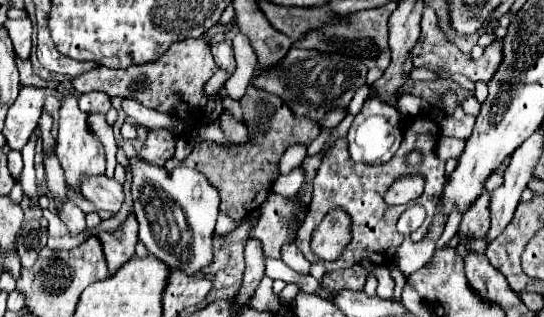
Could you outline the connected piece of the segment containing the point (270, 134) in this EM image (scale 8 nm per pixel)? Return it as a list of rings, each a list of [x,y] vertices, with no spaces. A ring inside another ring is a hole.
[[[253,85],[247,87],[247,93],[239,103],[251,141],[233,145],[231,149],[219,147],[211,141],[199,141],[195,143],[191,155],[181,161],[183,167],[197,169],[211,181],[211,185],[221,195],[219,211],[237,221],[259,209],[269,197],[269,191],[279,177],[277,161],[281,159],[281,153],[285,153],[285,149],[295,143],[311,145],[311,141],[315,141],[321,131],[321,127],[313,125],[313,121],[305,121],[305,117],[295,117],[293,111],[277,95],[265,93],[263,89],[257,89]]]

